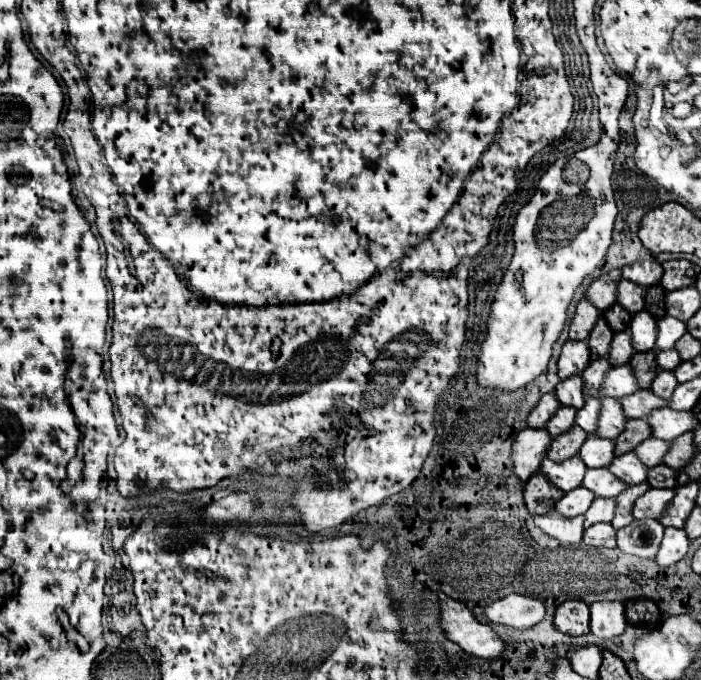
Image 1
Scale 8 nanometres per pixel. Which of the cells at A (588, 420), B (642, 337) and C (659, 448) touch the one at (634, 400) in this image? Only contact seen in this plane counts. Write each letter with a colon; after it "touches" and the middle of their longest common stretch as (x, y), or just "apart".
A: apart
B: apart
C: apart

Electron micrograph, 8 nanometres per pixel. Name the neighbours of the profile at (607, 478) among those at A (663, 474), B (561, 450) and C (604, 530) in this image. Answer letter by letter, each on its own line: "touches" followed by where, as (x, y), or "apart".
A: apart
B: apart
C: apart

